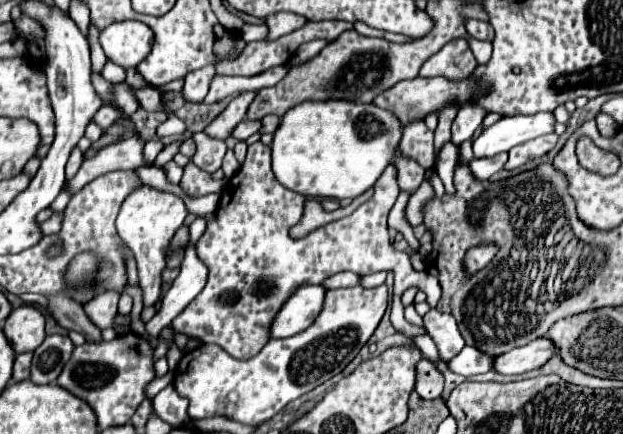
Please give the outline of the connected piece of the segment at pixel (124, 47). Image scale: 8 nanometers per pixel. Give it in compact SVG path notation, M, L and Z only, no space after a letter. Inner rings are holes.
M114 22L100 32L100 44L106 56L122 66L136 68L148 54L154 42L154 34L142 22Z

